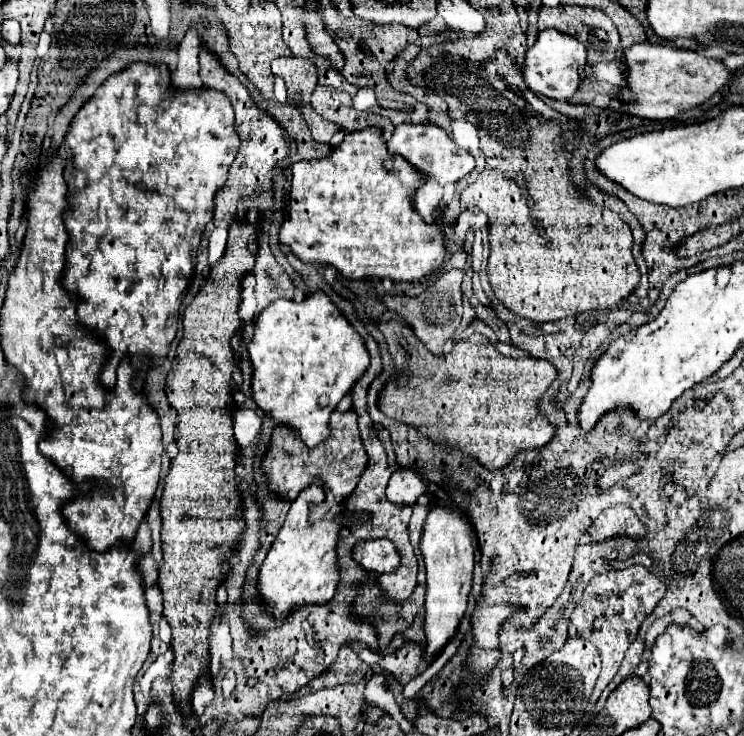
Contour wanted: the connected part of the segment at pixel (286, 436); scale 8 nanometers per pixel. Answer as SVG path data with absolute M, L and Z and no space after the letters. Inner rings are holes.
M332 412L330 418L330 436L320 442L316 448L306 448L298 434L286 426L276 426L268 444L268 450L262 458L262 470L268 482L268 490L282 498L282 500L296 500L298 494L308 488L316 478L324 482L326 490L326 500L324 504L318 504L310 510L310 520L318 520L324 516L330 516L336 508L342 506L342 502L348 498L348 494L354 490L358 484L364 468L368 464L360 434L358 434L358 416L356 412Z

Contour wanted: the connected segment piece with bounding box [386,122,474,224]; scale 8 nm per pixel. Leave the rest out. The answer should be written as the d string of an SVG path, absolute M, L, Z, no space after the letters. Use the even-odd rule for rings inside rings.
M426 122L426 124L400 124L394 130L392 138L386 142L386 146L388 146L390 154L398 154L398 156L406 158L418 172L422 172L424 184L414 192L412 206L422 216L424 222L434 224L436 212L442 208L444 186L458 182L462 176L470 174L474 170L474 158L466 150L458 148L442 128L438 128L430 122Z

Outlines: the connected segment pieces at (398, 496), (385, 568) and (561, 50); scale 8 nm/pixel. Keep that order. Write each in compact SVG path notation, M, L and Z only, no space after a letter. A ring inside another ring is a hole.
M402 468L392 474L386 488L386 498L398 506L412 506L422 494L426 494L424 478L412 470Z
M374 538L374 540L358 540L352 558L366 570L376 574L394 572L400 566L400 554L394 542L388 538Z
M544 30L538 34L538 40L532 48L524 54L522 76L530 92L554 98L554 100L568 100L580 86L580 68L586 64L586 48L572 36L562 34L558 30Z

